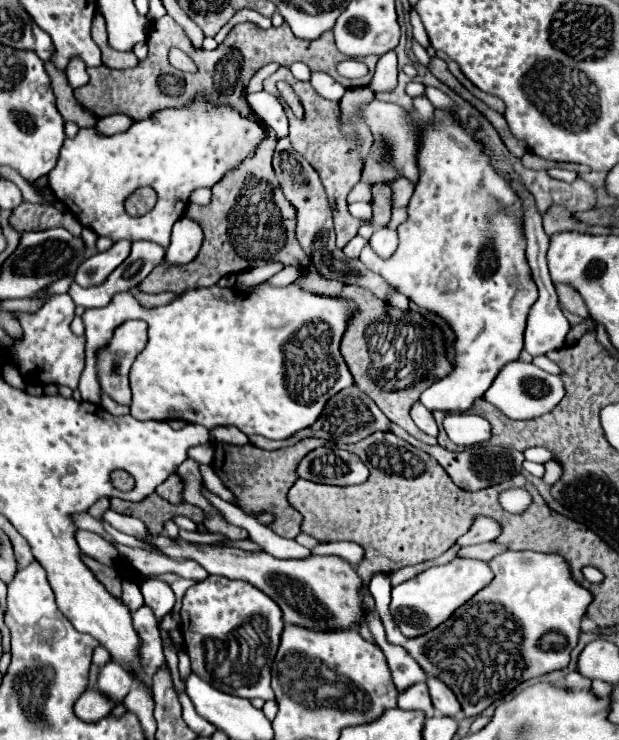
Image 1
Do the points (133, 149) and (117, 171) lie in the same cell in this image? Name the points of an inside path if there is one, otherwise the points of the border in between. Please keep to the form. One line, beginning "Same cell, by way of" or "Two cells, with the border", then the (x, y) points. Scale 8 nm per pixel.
Same cell, by way of (127, 160)

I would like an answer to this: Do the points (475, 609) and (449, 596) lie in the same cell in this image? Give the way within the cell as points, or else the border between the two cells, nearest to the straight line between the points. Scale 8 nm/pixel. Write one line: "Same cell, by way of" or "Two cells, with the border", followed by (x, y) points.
Two cells, with the border (442, 624), (462, 604), (468, 603), (472, 596), (475, 596), (482, 588), (488, 585)

